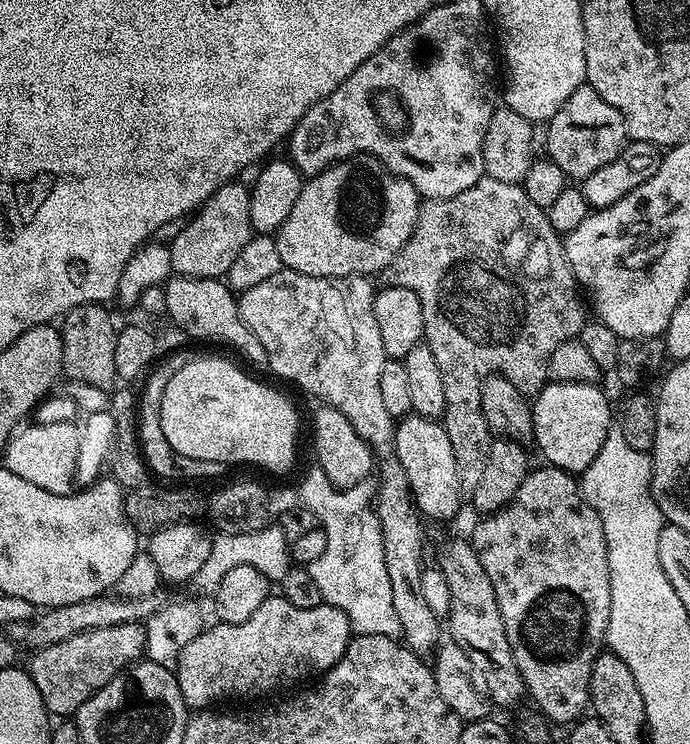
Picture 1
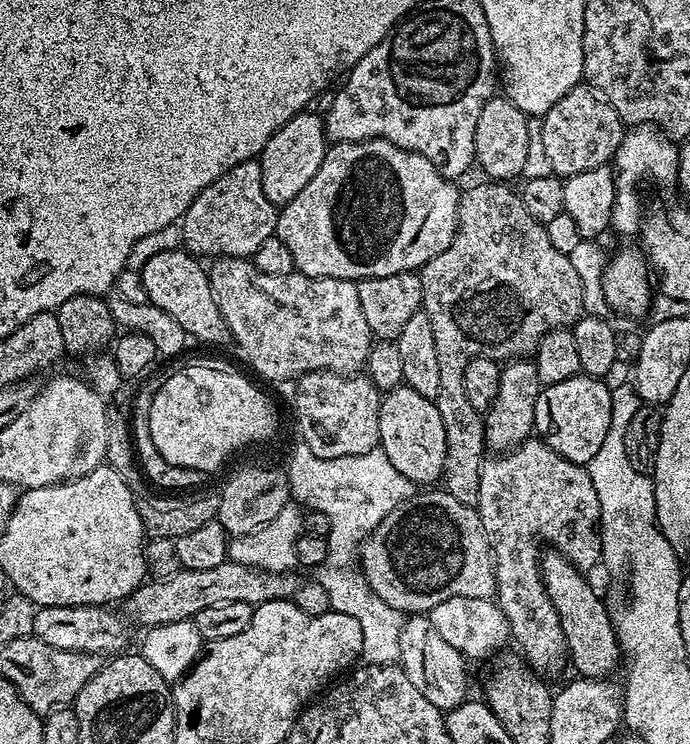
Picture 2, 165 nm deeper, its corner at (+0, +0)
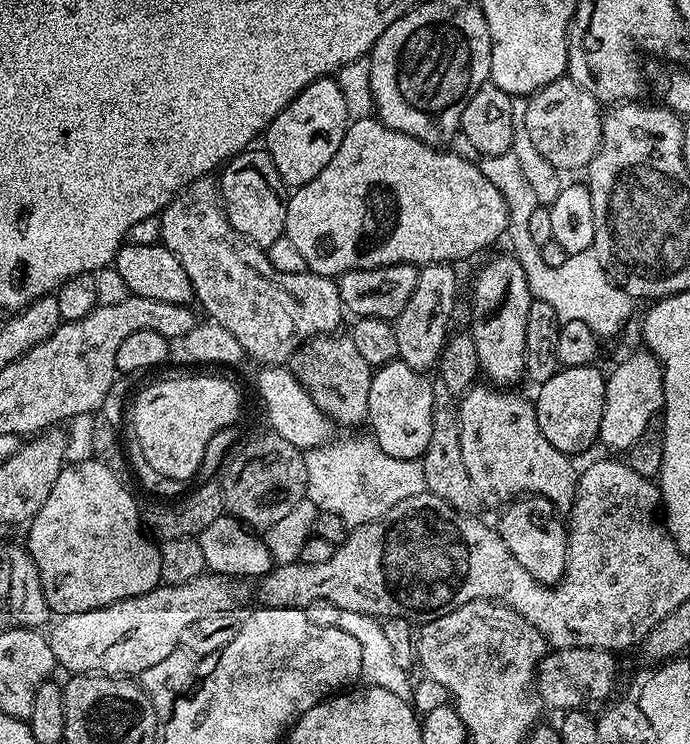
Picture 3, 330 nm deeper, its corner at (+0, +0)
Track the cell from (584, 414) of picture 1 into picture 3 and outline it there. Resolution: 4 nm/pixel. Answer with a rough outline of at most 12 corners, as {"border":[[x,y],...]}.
{"border":[[561,367],[534,396],[538,427],[576,458],[600,439],[606,376]]}

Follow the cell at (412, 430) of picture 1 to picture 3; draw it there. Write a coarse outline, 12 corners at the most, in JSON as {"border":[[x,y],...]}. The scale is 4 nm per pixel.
{"border":[[400,359],[372,373],[366,424],[390,458],[430,446],[433,381]]}

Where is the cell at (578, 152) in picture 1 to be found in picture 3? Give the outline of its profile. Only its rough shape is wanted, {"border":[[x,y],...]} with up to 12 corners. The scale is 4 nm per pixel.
{"border":[[561,78],[527,97],[526,127],[561,174],[587,169],[602,105]]}

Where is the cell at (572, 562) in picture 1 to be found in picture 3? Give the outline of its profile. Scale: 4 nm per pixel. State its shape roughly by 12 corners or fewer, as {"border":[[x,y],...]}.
{"border":[[516,390],[458,400],[481,505],[576,500],[578,468]]}

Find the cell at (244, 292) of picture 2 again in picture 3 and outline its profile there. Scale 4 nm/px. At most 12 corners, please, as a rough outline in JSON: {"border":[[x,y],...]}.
{"border":[[211,175],[158,217],[195,303],[257,365],[346,316],[336,280],[283,272]]}

